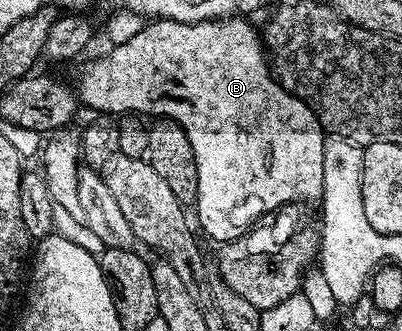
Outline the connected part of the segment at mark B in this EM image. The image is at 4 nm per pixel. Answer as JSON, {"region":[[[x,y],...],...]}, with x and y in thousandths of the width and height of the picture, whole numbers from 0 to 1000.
{"region":[[[577,51],[570,57],[522,57],[520,63],[500,63],[498,69],[453,69],[450,63],[430,63],[428,57],[391,57],[368,66],[353,88],[346,91],[346,97],[341,97],[338,106],[321,112],[321,124],[284,133],[284,139],[274,145],[276,157],[271,157],[269,166],[256,166],[249,172],[249,178],[231,181],[229,190],[221,193],[219,202],[199,221],[197,263],[192,251],[194,308],[204,314],[204,320],[209,311],[211,320],[229,323],[229,338],[264,341],[279,353],[303,353],[318,341],[353,341],[358,350],[378,344],[376,350],[425,360],[440,378],[450,378],[450,390],[460,390],[460,402],[470,414],[470,438],[480,438],[480,474],[490,486],[490,607],[485,610],[480,637],[483,647],[495,647],[495,674],[500,683],[505,683],[507,704],[515,707],[520,719],[537,722],[537,737],[545,740],[567,734],[572,722],[600,716],[604,707],[609,707],[612,698],[622,698],[627,686],[637,683],[647,665],[692,637],[694,628],[711,625],[716,619],[734,619],[746,607],[764,607],[754,601],[791,604],[803,583],[803,538],[808,535],[808,474],[803,471],[803,423],[808,417],[808,399],[803,393],[803,381],[794,375],[789,353],[779,341],[779,329],[769,329],[769,317],[759,317],[746,305],[746,299],[729,293],[694,251],[692,236],[687,236],[687,230],[679,224],[677,205],[669,199],[669,169],[657,145],[647,97],[642,91],[632,94],[632,88],[624,85],[614,66],[617,60],[604,51]]]}

